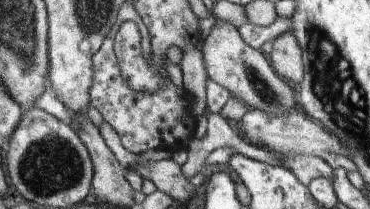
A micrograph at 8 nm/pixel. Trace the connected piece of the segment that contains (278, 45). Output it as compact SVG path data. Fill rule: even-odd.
M292 32L283 33L273 41L274 48L270 54L273 70L289 84L300 85L305 69L299 43Z

